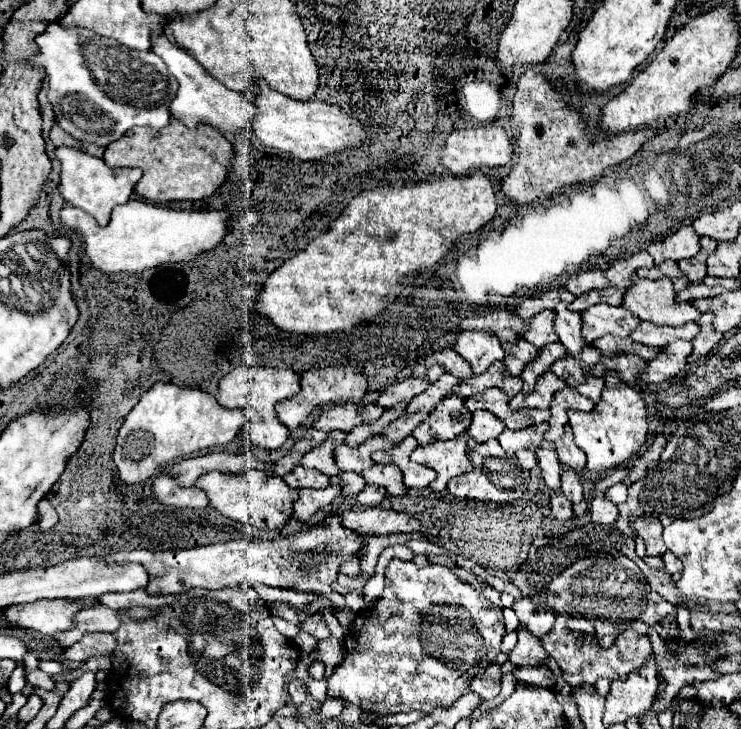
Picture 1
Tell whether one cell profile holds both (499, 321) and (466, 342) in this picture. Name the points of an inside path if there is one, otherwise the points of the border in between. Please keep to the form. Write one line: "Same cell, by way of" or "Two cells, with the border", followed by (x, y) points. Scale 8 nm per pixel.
Two cells, with the border (460, 331), (477, 329), (488, 333), (493, 333), (493, 336), (498, 336), (498, 339), (501, 343)

